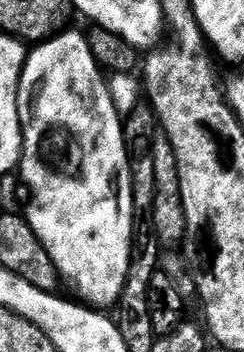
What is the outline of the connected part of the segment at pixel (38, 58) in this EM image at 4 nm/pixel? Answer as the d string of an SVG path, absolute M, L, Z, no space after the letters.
M65 29L58 35L44 40L43 43L33 46L27 52L24 60L24 72L20 75L20 88L18 89L18 117L20 125L24 128L24 148L20 154L20 165L18 168L19 178L22 183L32 190L32 204L26 210L28 224L34 229L38 241L50 253L54 265L60 271L65 280L68 279L76 286L76 291L85 304L96 309L108 309L106 307L119 304L120 294L126 285L126 273L130 269L130 257L132 256L132 218L134 209L134 197L132 196L132 162L128 159L128 150L124 140L124 123L118 113L118 109L112 100L112 89L105 72L96 62L89 43L89 36L83 31L72 31Z

